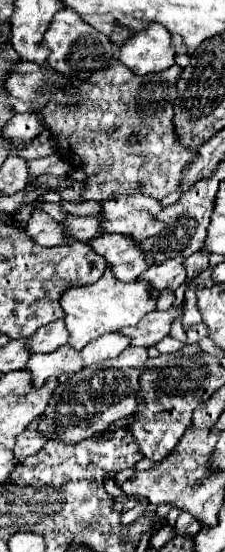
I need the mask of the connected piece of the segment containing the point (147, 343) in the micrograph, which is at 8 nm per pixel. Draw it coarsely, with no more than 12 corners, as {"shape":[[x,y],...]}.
{"shape":[[182,307],[148,313],[134,329],[122,329],[132,347],[152,347],[182,317]]}

